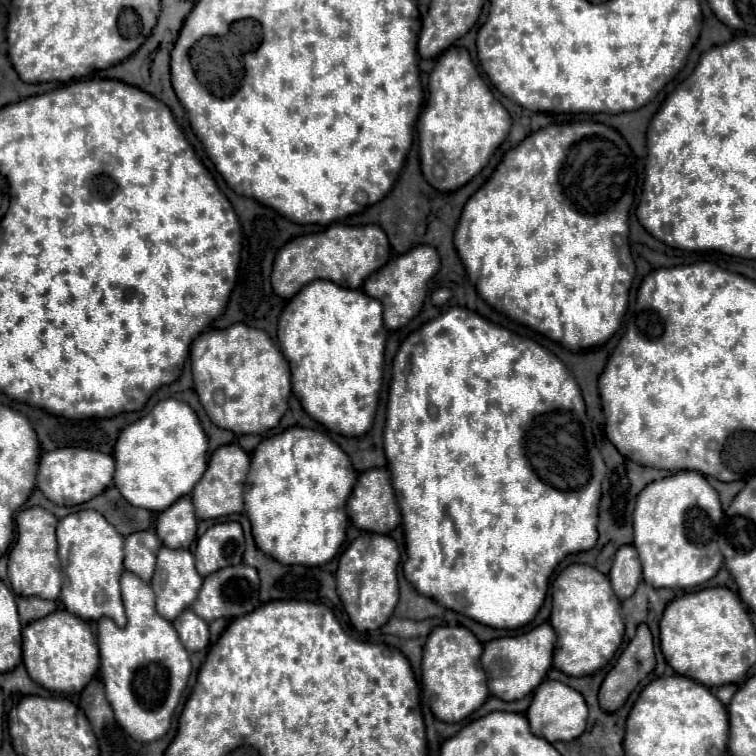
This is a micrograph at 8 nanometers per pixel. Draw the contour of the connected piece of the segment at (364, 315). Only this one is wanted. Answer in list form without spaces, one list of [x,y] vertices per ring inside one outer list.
[[[317,279],[303,287],[279,315],[277,339],[283,355],[291,365],[293,395],[301,401],[301,407],[307,411],[307,415],[323,423],[329,431],[359,437],[365,435],[373,425],[383,377],[383,349],[387,339],[381,313],[381,303],[367,297],[363,291],[345,289],[327,279]]]

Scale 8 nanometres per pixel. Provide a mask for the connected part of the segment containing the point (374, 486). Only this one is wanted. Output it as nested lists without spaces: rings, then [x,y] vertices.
[[[369,469],[359,475],[351,499],[347,499],[347,515],[361,531],[389,533],[401,523],[387,469]]]

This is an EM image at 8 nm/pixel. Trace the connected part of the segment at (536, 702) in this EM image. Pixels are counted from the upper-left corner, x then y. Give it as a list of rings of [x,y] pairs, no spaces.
[[[545,679],[533,693],[533,701],[527,709],[527,719],[531,725],[531,731],[549,743],[555,741],[573,741],[577,739],[587,725],[587,703],[579,691],[573,687],[561,683],[561,681],[549,681]]]

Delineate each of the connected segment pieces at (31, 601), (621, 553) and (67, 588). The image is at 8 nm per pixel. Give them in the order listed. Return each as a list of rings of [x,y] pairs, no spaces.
[[[17,597],[17,607],[19,607],[21,623],[27,625],[27,623],[41,619],[41,617],[49,615],[51,611],[55,611],[57,603],[47,601],[47,599],[39,599],[39,597]]]
[[[623,545],[617,549],[609,571],[609,579],[619,599],[627,599],[635,593],[637,583],[641,581],[641,563],[633,545]]]
[[[81,509],[59,521],[57,543],[63,569],[59,597],[63,607],[81,619],[97,621],[101,617],[111,617],[119,627],[123,627],[127,621],[119,591],[119,577],[123,573],[123,537],[99,511]]]

